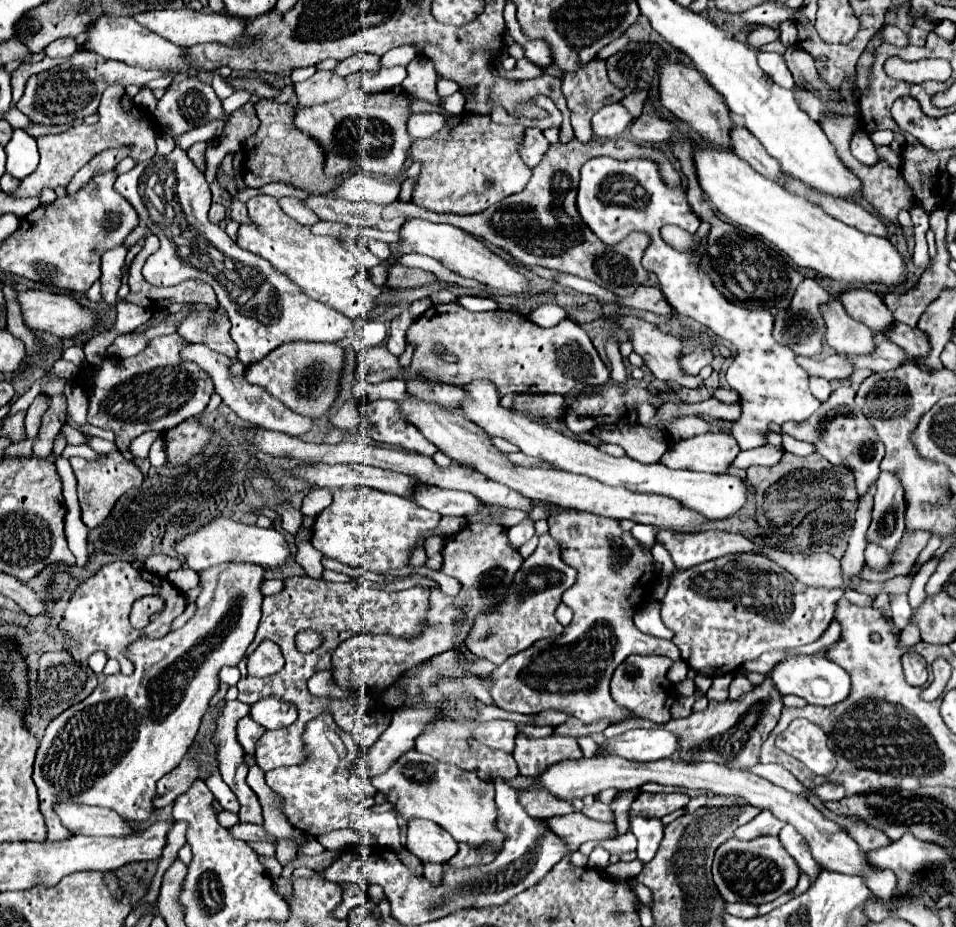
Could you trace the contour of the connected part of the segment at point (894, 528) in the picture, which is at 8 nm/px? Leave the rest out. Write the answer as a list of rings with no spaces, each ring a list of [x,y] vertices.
[[[882,472],[878,478],[878,492],[874,496],[872,522],[866,540],[894,550],[904,534],[904,490],[896,476]]]

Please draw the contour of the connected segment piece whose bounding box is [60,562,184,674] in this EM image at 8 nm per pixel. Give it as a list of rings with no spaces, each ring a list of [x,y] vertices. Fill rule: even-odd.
[[[112,562],[102,566],[92,578],[88,578],[84,584],[78,586],[76,594],[70,598],[70,604],[64,612],[60,630],[70,632],[78,642],[78,646],[70,650],[70,654],[76,660],[86,660],[92,652],[102,650],[108,654],[108,658],[116,658],[120,662],[122,674],[132,674],[134,665],[126,658],[124,650],[140,636],[151,639],[166,636],[170,632],[172,620],[182,612],[184,612],[184,594],[176,592],[176,588],[172,588],[172,584],[166,578],[158,574],[150,574],[146,568],[132,568],[128,562]],[[146,594],[162,596],[166,600],[166,608],[162,614],[156,614],[146,628],[137,630],[130,626],[128,614],[134,600]]]

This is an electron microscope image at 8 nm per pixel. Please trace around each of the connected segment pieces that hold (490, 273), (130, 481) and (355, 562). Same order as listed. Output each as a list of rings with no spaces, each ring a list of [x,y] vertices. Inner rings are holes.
[[[408,218],[402,228],[400,228],[400,242],[396,246],[398,254],[426,254],[430,258],[436,258],[442,266],[446,266],[448,270],[464,276],[464,278],[474,278],[486,286],[504,290],[504,292],[512,292],[512,294],[520,294],[526,290],[526,280],[520,272],[516,272],[514,268],[510,268],[500,256],[496,256],[494,252],[490,252],[482,242],[478,242],[472,234],[450,226],[450,224],[436,224],[424,218]]]
[[[110,452],[110,454],[106,454],[104,460],[96,460],[96,462],[88,462],[84,458],[70,458],[70,464],[72,464],[72,470],[78,480],[82,520],[86,522],[88,528],[96,528],[98,524],[102,524],[110,516],[118,498],[124,496],[130,488],[140,486],[144,480],[140,468],[134,462],[126,460],[120,452]]]
[[[334,488],[332,498],[332,504],[316,516],[312,526],[312,546],[326,558],[368,572],[388,574],[406,568],[418,542],[442,520],[440,514],[428,512],[410,498],[372,488]]]

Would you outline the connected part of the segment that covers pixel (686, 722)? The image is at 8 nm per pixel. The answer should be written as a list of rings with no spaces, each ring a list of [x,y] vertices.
[[[766,680],[756,686],[750,694],[738,698],[738,700],[726,700],[726,702],[710,702],[710,708],[706,712],[692,712],[688,718],[682,720],[670,720],[664,728],[680,736],[680,748],[682,748],[682,758],[686,762],[716,762],[724,764],[728,768],[740,768],[740,770],[750,770],[752,766],[758,764],[758,752],[762,742],[768,738],[772,728],[776,726],[778,718],[782,712],[782,696],[772,688],[772,680]]]

